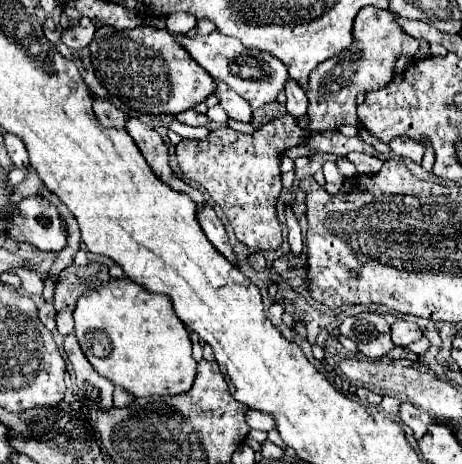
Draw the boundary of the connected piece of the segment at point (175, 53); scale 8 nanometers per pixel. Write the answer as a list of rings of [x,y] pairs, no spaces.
[[[141,24],[133,30],[113,30],[109,26],[99,26],[93,36],[93,42],[89,44],[89,50],[91,50],[91,64],[105,90],[135,112],[179,114],[203,102],[217,88],[215,80],[207,72],[203,72],[203,68],[199,68],[199,64],[195,64],[195,60],[191,60],[191,56],[187,56],[187,52],[183,52],[179,44],[175,44],[175,38],[167,30],[159,32],[157,28],[151,28],[147,24]]]

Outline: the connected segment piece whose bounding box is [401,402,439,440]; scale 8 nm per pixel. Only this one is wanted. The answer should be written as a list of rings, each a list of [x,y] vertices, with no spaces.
[[[401,404],[401,420],[405,426],[409,426],[415,434],[415,440],[421,440],[425,434],[427,434],[427,428],[431,424],[437,424],[439,420],[431,418],[425,410],[421,408],[415,408],[413,404]]]

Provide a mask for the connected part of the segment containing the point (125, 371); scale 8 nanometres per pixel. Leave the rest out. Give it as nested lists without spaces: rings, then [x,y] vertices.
[[[109,280],[105,286],[85,292],[73,312],[75,318],[75,336],[87,360],[93,368],[107,376],[115,386],[125,388],[133,396],[155,396],[155,394],[183,394],[191,388],[195,380],[197,362],[191,356],[191,338],[185,324],[175,316],[171,300],[163,294],[151,294],[145,288],[139,288],[133,280]]]

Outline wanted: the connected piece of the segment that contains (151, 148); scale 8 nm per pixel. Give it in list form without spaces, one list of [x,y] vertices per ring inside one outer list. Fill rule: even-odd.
[[[129,120],[129,122],[127,122],[127,132],[129,132],[131,138],[135,140],[137,148],[141,150],[141,154],[143,154],[143,158],[147,160],[149,168],[153,170],[153,174],[155,174],[161,182],[165,182],[167,186],[175,188],[177,192],[183,192],[183,194],[191,196],[191,198],[197,202],[197,208],[201,210],[203,204],[205,204],[205,196],[203,196],[199,190],[187,186],[181,178],[177,178],[177,176],[171,172],[171,168],[169,168],[169,154],[167,154],[167,146],[165,146],[163,138],[161,138],[153,128],[141,124],[139,120]]]

